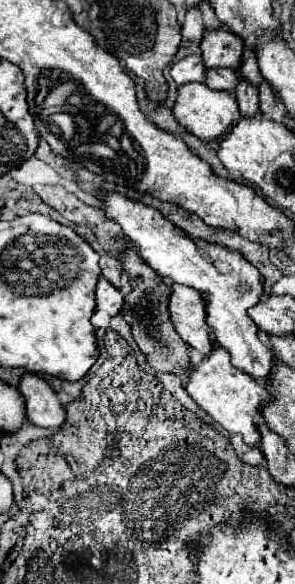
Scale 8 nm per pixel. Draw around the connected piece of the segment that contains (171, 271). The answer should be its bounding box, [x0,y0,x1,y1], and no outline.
[102,192,274,380]

